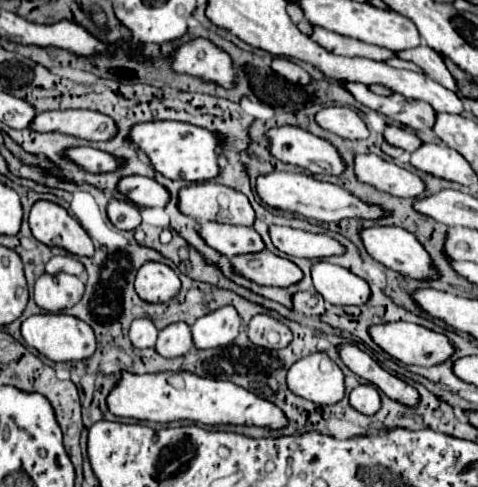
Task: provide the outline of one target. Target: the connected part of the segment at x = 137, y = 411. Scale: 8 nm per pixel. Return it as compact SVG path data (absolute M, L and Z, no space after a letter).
M122 372L118 386L108 396L108 408L116 416L148 420L148 422L164 422L164 424L174 420L192 420L208 426L242 424L242 426L260 426L270 430L288 426L286 414L270 400L264 400L258 394L244 390L232 382L200 378L190 372L160 372L160 374L142 374L142 376Z

